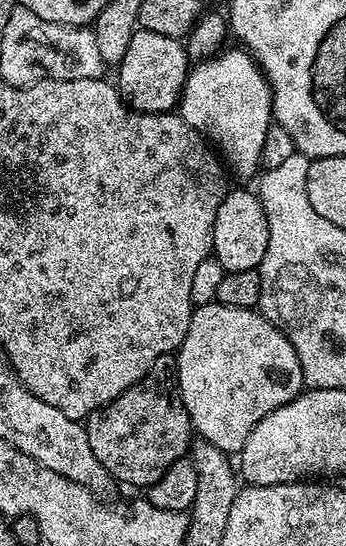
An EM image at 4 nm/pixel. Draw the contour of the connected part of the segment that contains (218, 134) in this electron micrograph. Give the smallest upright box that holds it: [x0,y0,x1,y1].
[176,49,274,180]

